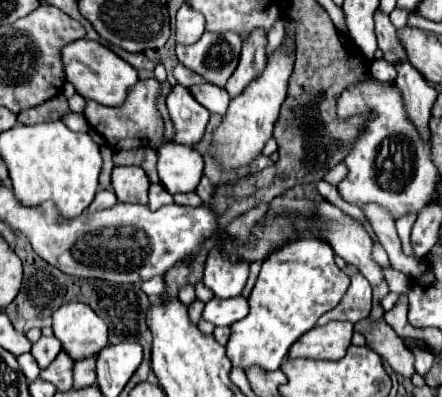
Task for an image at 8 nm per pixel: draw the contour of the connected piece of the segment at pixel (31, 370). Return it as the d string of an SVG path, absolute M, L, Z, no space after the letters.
M30 353L20 355L20 357L18 357L18 363L20 363L20 369L22 369L22 373L26 375L28 381L38 379L38 375L40 375L40 367L38 367L36 359L34 359Z

